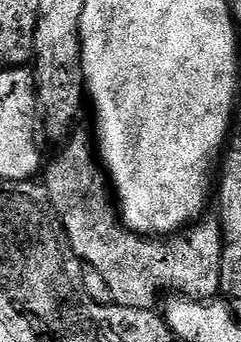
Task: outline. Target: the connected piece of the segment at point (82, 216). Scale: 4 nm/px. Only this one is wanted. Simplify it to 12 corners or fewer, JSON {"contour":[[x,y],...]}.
{"contour":[[76,129],[42,185],[113,304],[221,294],[224,229],[171,236],[120,218],[93,136]]}

